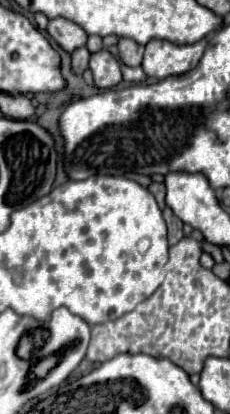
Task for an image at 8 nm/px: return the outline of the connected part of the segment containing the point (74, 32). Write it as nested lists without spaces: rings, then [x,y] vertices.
[[[64,17],[50,19],[46,31],[48,31],[48,35],[50,35],[60,47],[64,47],[68,53],[72,53],[76,47],[86,45],[86,39],[88,39],[86,31],[84,31],[80,25],[72,23],[70,19],[64,19]]]

